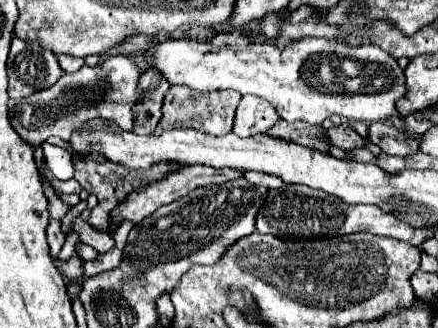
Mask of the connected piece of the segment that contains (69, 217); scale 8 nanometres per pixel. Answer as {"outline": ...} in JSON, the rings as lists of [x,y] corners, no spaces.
{"outline":[[[80,202],[80,204],[76,204],[76,206],[62,218],[62,232],[64,232],[64,234],[70,232],[70,224],[72,224],[72,220],[74,220],[84,208],[86,208],[86,202]]]}

